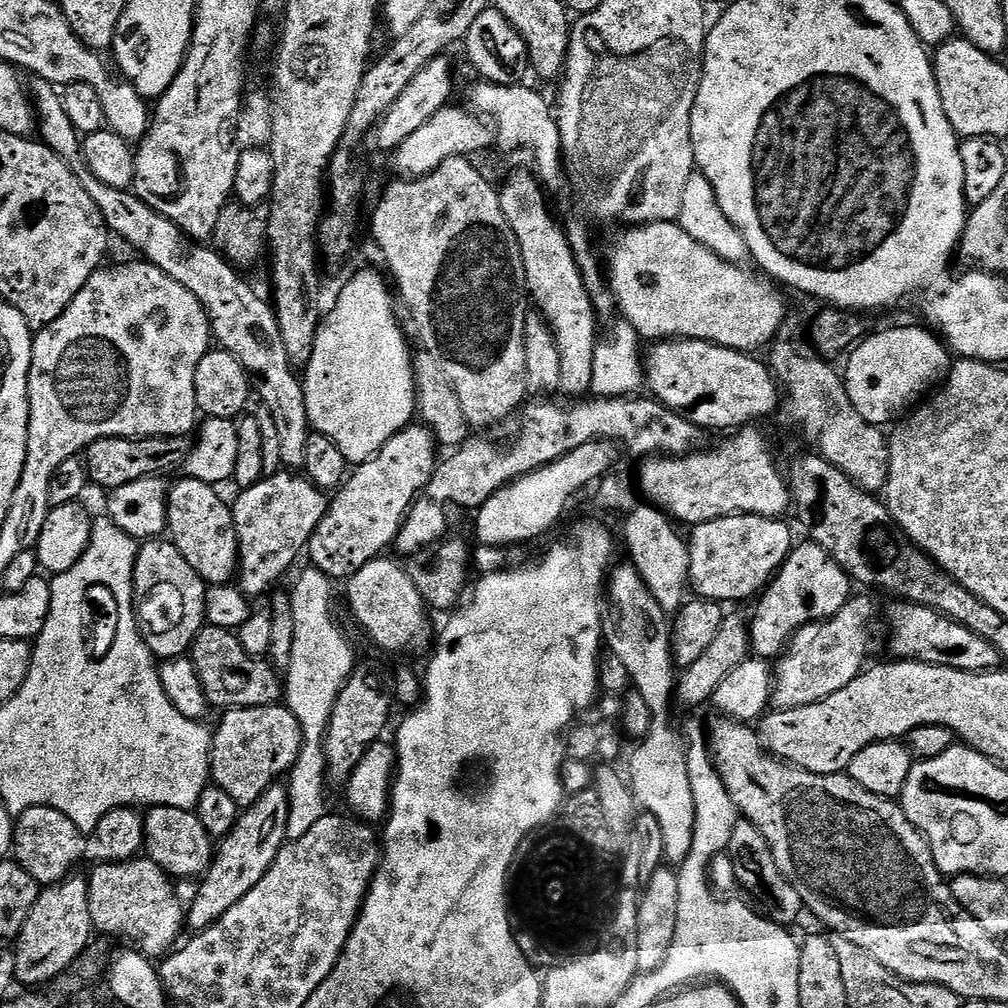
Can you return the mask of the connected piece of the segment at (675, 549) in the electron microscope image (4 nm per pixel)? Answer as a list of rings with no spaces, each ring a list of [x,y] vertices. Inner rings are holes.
[[[658,510],[636,512],[624,528],[631,563],[666,614],[679,611],[688,594],[689,552],[685,539],[678,536],[669,517]]]

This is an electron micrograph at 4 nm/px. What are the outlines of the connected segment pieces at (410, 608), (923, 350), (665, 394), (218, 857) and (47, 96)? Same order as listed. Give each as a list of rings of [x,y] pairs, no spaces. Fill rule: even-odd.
[[[379,556],[376,557],[375,560],[371,560],[371,562],[367,563],[366,566],[361,568],[361,570],[356,571],[353,576],[348,578],[346,587],[348,587],[348,604],[350,606],[350,610],[355,620],[362,626],[363,630],[370,636],[371,640],[382,649],[388,652],[398,652],[420,641],[426,641],[430,636],[430,622],[427,616],[429,613],[426,607],[426,601],[422,598],[421,592],[418,588],[414,586],[414,582],[410,579],[407,569],[403,565],[398,566],[394,561],[388,560],[388,558],[389,557],[386,556]]]
[[[888,328],[885,332],[874,333],[873,336],[872,333],[865,335],[864,339],[851,349],[847,357],[848,369],[843,369],[842,372],[844,385],[854,410],[858,410],[860,417],[868,424],[885,426],[884,424],[890,423],[891,425],[913,406],[919,405],[933,391],[934,386],[939,385],[947,376],[949,368],[954,363],[953,357],[943,339],[935,331],[924,328]]]
[[[666,340],[651,345],[652,353],[646,356],[646,388],[659,403],[671,412],[689,420],[701,430],[717,428],[727,433],[739,430],[753,422],[760,422],[763,416],[772,416],[782,404],[782,392],[772,372],[763,359],[755,360],[755,355],[739,352],[733,348],[723,348],[705,340]]]
[[[277,782],[264,791],[264,797],[251,808],[241,811],[232,832],[219,841],[212,867],[199,881],[200,889],[186,908],[186,924],[192,930],[209,928],[234,902],[242,902],[270,870],[274,858],[288,840],[288,789]]]
[[[39,78],[33,79],[31,82],[33,84],[30,84],[30,92],[34,97],[34,107],[38,117],[38,132],[43,143],[55,150],[70,165],[72,173],[80,180],[84,189],[88,191],[90,198],[94,198],[105,224],[108,225],[109,233],[116,235],[117,232],[130,247],[137,248],[144,255],[141,257],[147,263],[158,266],[163,272],[170,274],[170,278],[174,278],[174,282],[182,282],[182,286],[186,286],[186,290],[190,290],[190,294],[194,294],[194,298],[198,298],[198,302],[202,302],[202,306],[208,315],[208,321],[211,322],[213,339],[218,344],[220,342],[219,345],[225,351],[234,354],[242,362],[249,375],[255,377],[255,393],[258,398],[260,396],[263,402],[261,405],[270,414],[274,426],[277,427],[278,446],[282,450],[280,455],[281,465],[288,470],[303,469],[306,462],[306,442],[311,435],[312,425],[309,422],[303,383],[294,374],[294,365],[290,363],[286,346],[283,345],[282,334],[278,329],[273,305],[267,299],[265,299],[266,301],[262,300],[261,296],[241,277],[243,275],[232,267],[215,247],[204,248],[208,246],[191,238],[186,239],[184,233],[180,231],[180,225],[177,221],[168,219],[167,215],[155,212],[146,201],[140,199],[135,191],[111,188],[103,184],[98,178],[94,178],[94,174],[88,169],[87,162],[82,158],[81,133],[77,132],[76,127],[70,122],[70,118],[66,118],[64,97],[58,91],[57,85],[50,83],[49,80]]]

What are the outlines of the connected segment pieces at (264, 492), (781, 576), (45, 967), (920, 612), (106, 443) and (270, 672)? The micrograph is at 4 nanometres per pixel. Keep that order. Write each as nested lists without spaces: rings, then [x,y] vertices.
[[[281,470],[275,476],[264,476],[256,485],[243,489],[231,505],[239,544],[238,588],[248,598],[260,596],[288,572],[288,567],[307,549],[308,539],[328,512],[329,497],[317,488],[307,475]]]
[[[813,542],[797,543],[755,601],[756,609],[750,614],[751,651],[764,660],[775,661],[797,630],[836,616],[853,595],[853,581],[822,546]]]
[[[69,878],[60,884],[45,887],[37,895],[32,913],[26,918],[20,935],[15,937],[15,983],[24,986],[44,986],[47,980],[56,982],[89,951],[94,937],[90,918],[90,898],[87,879]]]
[[[900,602],[897,605],[888,616],[888,624],[892,627],[892,633],[888,636],[888,648],[895,659],[918,660],[921,664],[937,664],[963,672],[987,672],[1001,667],[998,650],[994,650],[990,642],[978,638],[978,634],[966,630],[966,626],[921,604]]]
[[[163,436],[162,438],[146,438],[145,440],[127,440],[126,438],[102,438],[89,444],[86,449],[88,478],[93,485],[113,490],[126,486],[127,483],[138,482],[147,476],[167,474],[171,468],[178,469],[188,457],[190,444],[182,436]]]
[[[205,625],[192,644],[190,659],[209,705],[217,704],[220,710],[224,710],[229,705],[233,708],[261,708],[267,704],[281,703],[281,673],[267,659],[246,654],[235,631]]]

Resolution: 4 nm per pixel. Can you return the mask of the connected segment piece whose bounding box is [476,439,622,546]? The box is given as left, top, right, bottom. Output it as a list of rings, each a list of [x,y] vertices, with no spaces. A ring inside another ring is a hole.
[[[596,439],[533,472],[515,479],[495,492],[477,511],[476,534],[486,546],[508,546],[544,535],[563,516],[570,500],[586,486],[609,475],[621,449],[615,441]]]

